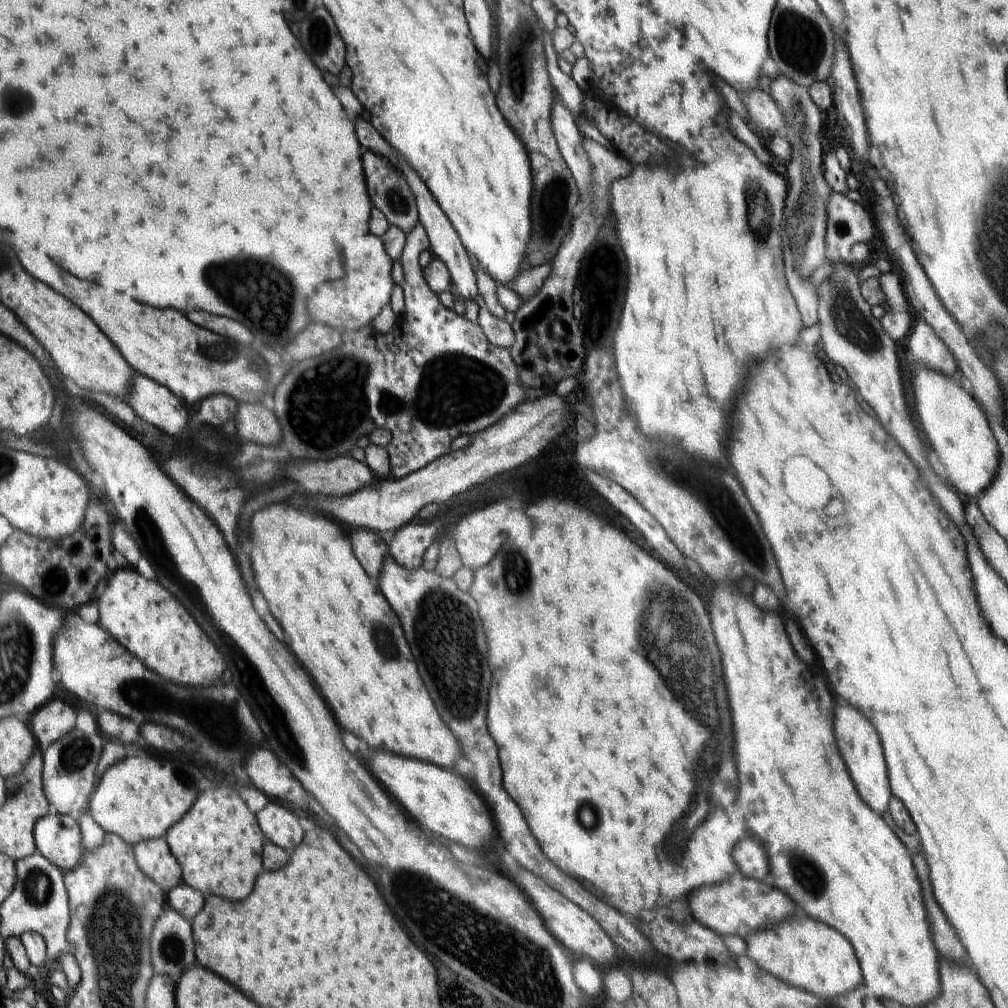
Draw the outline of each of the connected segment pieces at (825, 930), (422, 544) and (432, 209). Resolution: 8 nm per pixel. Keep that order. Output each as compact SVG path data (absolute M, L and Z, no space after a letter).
M790 916L774 928L748 934L744 941L746 942L746 956L750 962L754 960L762 970L809 993L824 997L830 996L830 998L846 996L854 992L863 982L860 962L848 939L835 928L813 920L811 917L807 916L801 920L799 916Z
M410 521L387 537L387 556L406 570L418 570L422 567L424 552L434 542L436 534L438 530L434 525Z
M398 156L398 166L400 166L400 170L404 172L403 175L405 176L406 182L408 183L410 190L414 193L419 214L419 223L422 224L422 228L424 228L424 232L426 232L426 236L428 236L430 251L435 258L439 258L446 264L446 268L448 268L448 272L450 272L451 280L454 282L454 286L456 286L459 296L464 298L464 300L473 300L478 294L476 276L472 269L473 266L468 259L467 250L464 248L462 242L460 242L456 230L454 230L452 224L448 222L448 218L446 218L446 215L442 212L442 208L438 206L438 202L434 200L434 196L430 194L430 190L426 188L426 184L422 182L422 178L410 168L410 164L408 164L402 156Z

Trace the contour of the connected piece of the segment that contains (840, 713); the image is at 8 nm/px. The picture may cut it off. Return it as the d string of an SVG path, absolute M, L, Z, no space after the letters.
M840 704L836 706L836 718L834 718L834 730L836 730L836 742L840 756L846 763L846 768L854 784L856 790L860 792L862 800L882 815L886 812L890 798L892 798L892 790L890 790L890 780L888 780L888 770L886 770L886 762L884 762L884 754L882 754L882 744L880 738L874 730L874 726L870 722L866 722L866 716L862 712L858 712L856 708L850 708L848 704Z

